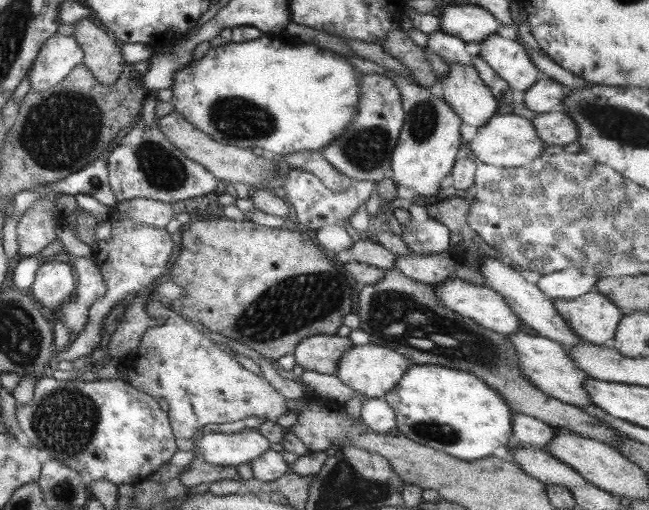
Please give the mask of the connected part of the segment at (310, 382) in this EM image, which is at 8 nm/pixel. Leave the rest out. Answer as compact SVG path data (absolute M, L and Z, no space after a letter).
M303 371L300 378L301 382L308 385L313 390L313 394L319 396L319 398L337 401L340 404L344 404L345 400L355 398L355 396L360 401L367 400L365 395L357 393L357 391L341 383L335 374L319 374L315 371Z

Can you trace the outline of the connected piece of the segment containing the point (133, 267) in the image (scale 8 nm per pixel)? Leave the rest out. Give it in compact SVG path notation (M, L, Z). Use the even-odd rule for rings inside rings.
M115 206L107 209L106 219L112 224L111 237L107 240L97 241L91 254L91 260L97 265L99 273L103 277L106 292L101 299L95 300L89 306L86 325L61 354L61 360L67 360L67 362L80 356L89 356L100 343L99 324L106 318L108 311L113 308L113 304L129 294L137 296L139 291L153 287L157 278L167 270L167 260L173 250L173 240L169 238L165 229L130 221L128 218L124 218L120 214L120 210L115 209Z

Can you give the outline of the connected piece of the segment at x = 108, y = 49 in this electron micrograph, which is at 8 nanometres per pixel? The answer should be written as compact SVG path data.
M87 17L77 20L72 25L74 32L71 37L84 51L82 63L92 71L97 82L105 86L113 84L126 63L121 57L121 52L117 52L115 40L101 32L101 28L97 28Z

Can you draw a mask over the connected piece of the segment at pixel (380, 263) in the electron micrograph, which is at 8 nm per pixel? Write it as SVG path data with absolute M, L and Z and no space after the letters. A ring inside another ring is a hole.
M359 239L351 244L349 250L334 254L333 257L337 258L337 261L341 264L351 261L361 262L382 271L391 270L393 264L395 264L395 255L379 245L378 242L375 242L374 239Z

